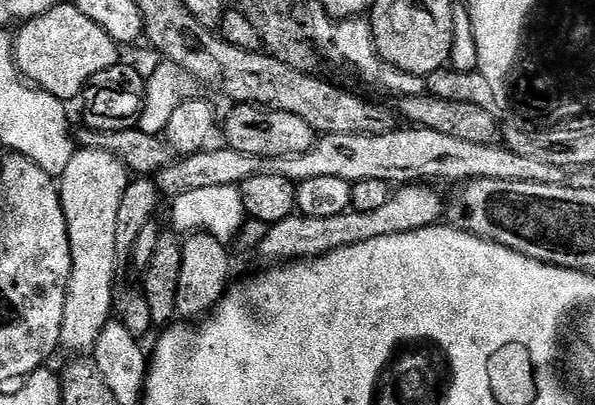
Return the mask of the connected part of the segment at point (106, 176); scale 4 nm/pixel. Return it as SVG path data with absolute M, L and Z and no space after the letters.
M80 148L74 154L74 158L70 158L70 166L66 166L66 174L62 174L58 178L58 187L60 189L60 201L62 202L62 210L66 218L66 230L70 238L70 262L72 263L72 273L70 274L70 282L66 290L66 306L62 310L62 334L60 335L60 343L63 351L72 353L68 354L84 354L94 346L94 342L98 338L98 334L102 334L102 330L108 325L108 321L114 316L114 301L118 291L116 285L116 263L118 257L116 254L116 226L118 224L118 205L122 203L122 194L126 190L126 186L130 183L130 173L128 167L125 166L119 158L114 154L110 154L106 150L98 150L97 148Z

